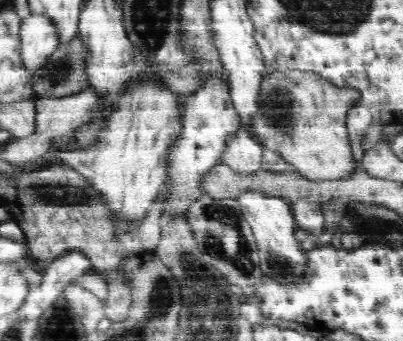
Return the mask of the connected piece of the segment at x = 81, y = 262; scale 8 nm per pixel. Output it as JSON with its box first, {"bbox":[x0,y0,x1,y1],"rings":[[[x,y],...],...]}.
{"bbox":[17,252,92,320],"rings":[[[82,252],[66,253],[66,256],[56,258],[48,263],[48,270],[44,272],[40,286],[31,286],[28,296],[17,311],[18,317],[24,320],[38,320],[46,308],[60,306],[62,290],[74,282],[76,278],[92,270],[92,263]]]}

